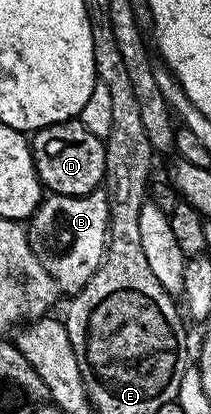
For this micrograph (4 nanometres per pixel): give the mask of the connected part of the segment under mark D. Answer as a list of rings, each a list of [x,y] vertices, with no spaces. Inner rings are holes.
[[[72,119],[62,121],[61,123],[53,123],[45,125],[34,130],[35,137],[30,138],[31,154],[33,155],[33,163],[35,170],[39,176],[44,190],[51,193],[60,193],[61,195],[69,195],[70,197],[80,197],[81,195],[89,195],[96,192],[104,184],[105,181],[105,147],[103,146],[104,138],[93,135],[93,131],[89,131],[89,127],[85,127],[82,120]]]

